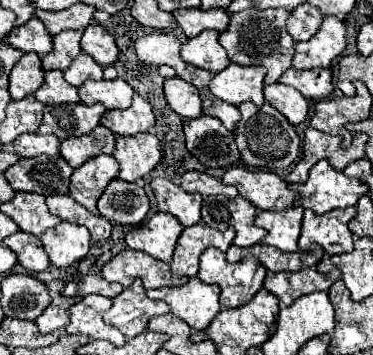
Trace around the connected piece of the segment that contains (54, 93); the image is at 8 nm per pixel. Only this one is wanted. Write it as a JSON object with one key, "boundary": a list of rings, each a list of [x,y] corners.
{"boundary":[[[62,70],[46,72],[44,84],[34,92],[36,100],[42,104],[64,104],[78,102],[78,90],[64,80]]]}

